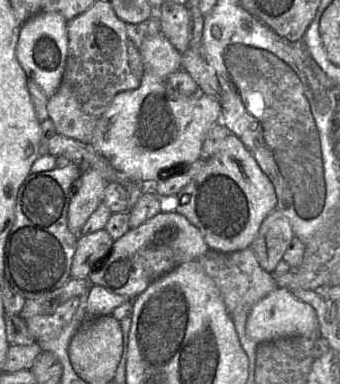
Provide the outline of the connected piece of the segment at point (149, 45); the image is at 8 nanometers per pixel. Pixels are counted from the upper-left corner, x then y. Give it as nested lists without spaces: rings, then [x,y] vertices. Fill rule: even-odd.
[[[161,32],[146,35],[138,49],[145,67],[163,79],[182,69],[181,53]]]

